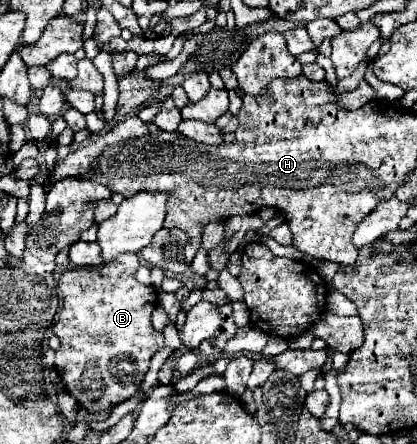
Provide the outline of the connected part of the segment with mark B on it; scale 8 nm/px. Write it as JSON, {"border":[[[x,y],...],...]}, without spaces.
{"border":[[[126,253],[102,267],[72,269],[60,277],[58,293],[62,293],[62,311],[58,311],[52,327],[54,335],[62,343],[56,351],[56,371],[60,373],[62,383],[66,383],[68,393],[78,401],[80,409],[86,409],[88,413],[110,413],[112,407],[130,399],[142,385],[152,355],[164,347],[164,335],[150,323],[150,315],[158,305],[156,289],[136,281],[134,273],[138,267],[138,255]]]}

